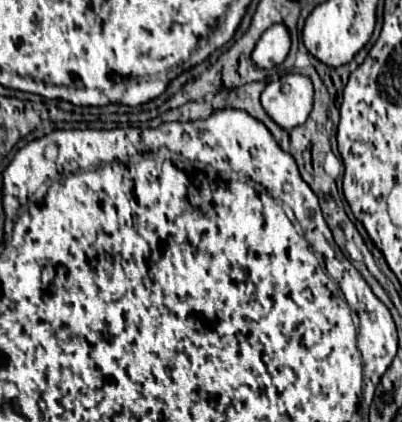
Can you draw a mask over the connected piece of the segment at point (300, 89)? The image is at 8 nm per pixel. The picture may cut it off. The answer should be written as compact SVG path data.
M284 74L282 78L268 82L262 92L264 110L284 130L304 124L312 112L312 102L312 80L302 74Z

